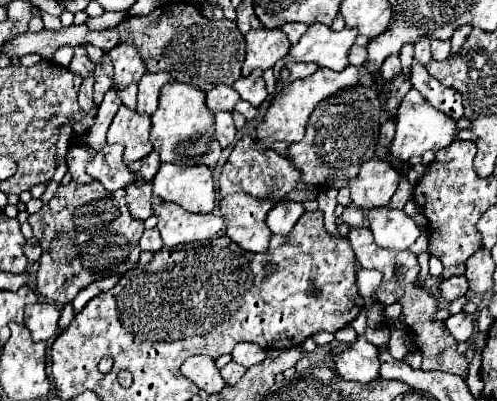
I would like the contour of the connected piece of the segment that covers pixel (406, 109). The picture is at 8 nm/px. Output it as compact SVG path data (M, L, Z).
M410 89L408 95L404 97L400 109L398 109L396 137L394 137L394 143L390 145L390 153L394 157L402 159L404 163L408 163L408 159L412 155L422 155L428 149L438 151L438 149L450 147L454 143L454 139L456 139L456 133L458 133L456 119L452 119L450 115L446 115L446 113L438 111L436 107L432 107L420 91Z

